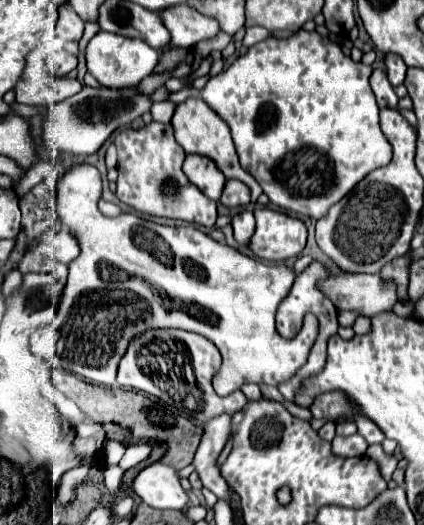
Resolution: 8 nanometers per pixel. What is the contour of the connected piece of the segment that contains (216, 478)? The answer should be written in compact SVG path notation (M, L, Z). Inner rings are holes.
M229 414L217 416L211 422L207 422L203 426L203 430L205 430L205 434L197 448L195 460L193 460L195 470L205 488L209 488L217 498L229 500L229 486L227 486L225 478L221 476L221 470L217 468L217 456L221 456L227 440L229 440L231 416Z

